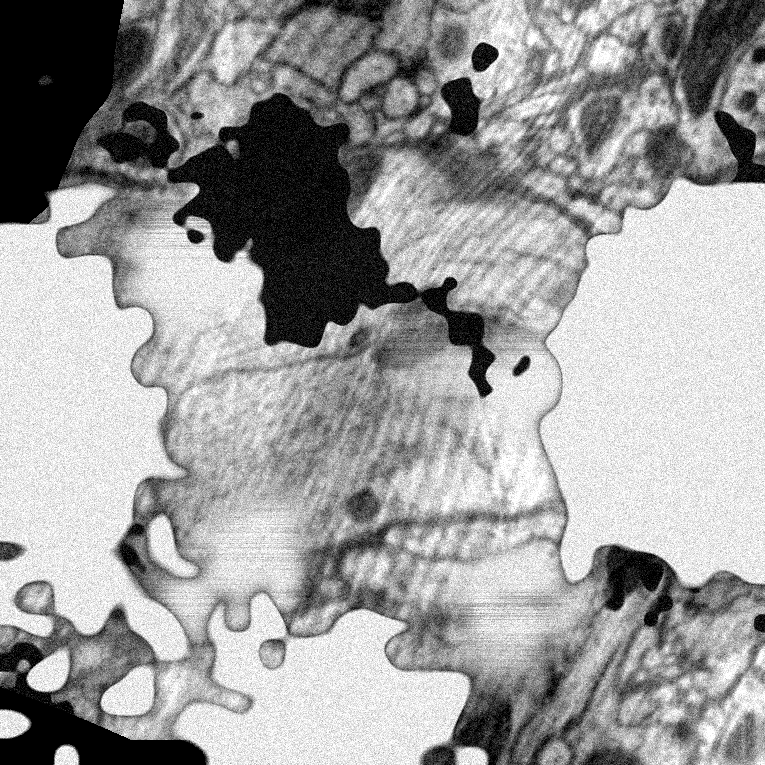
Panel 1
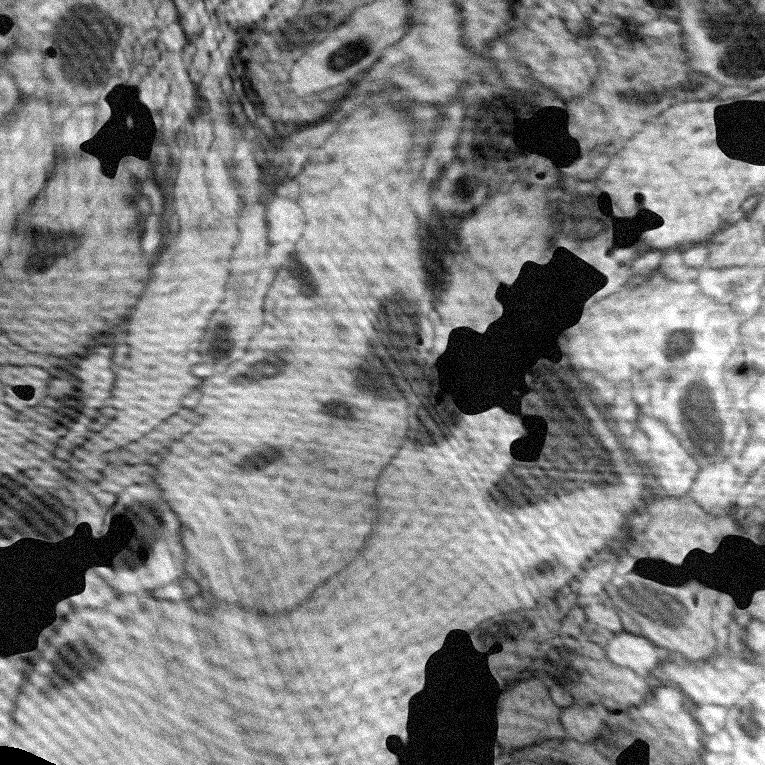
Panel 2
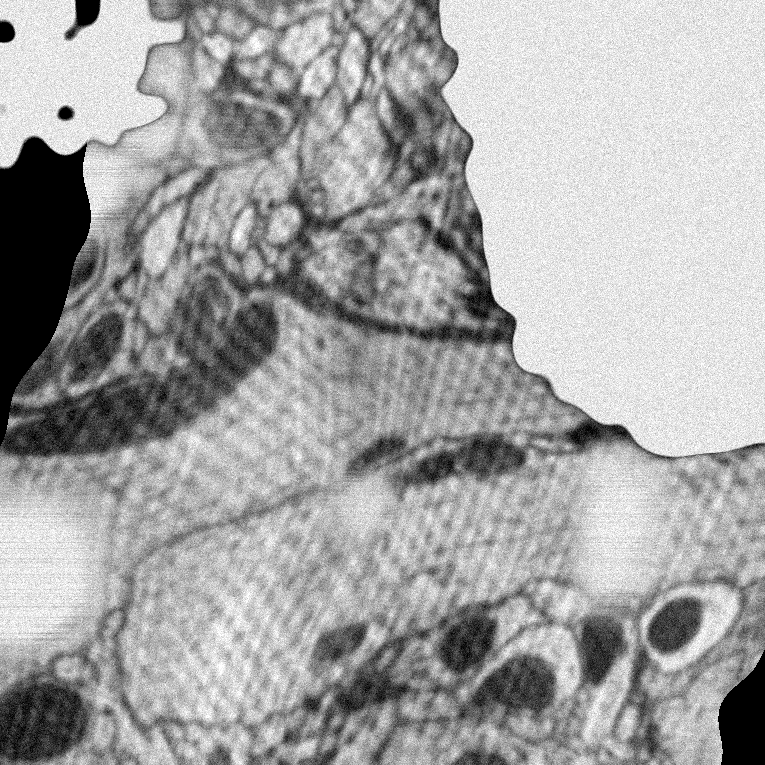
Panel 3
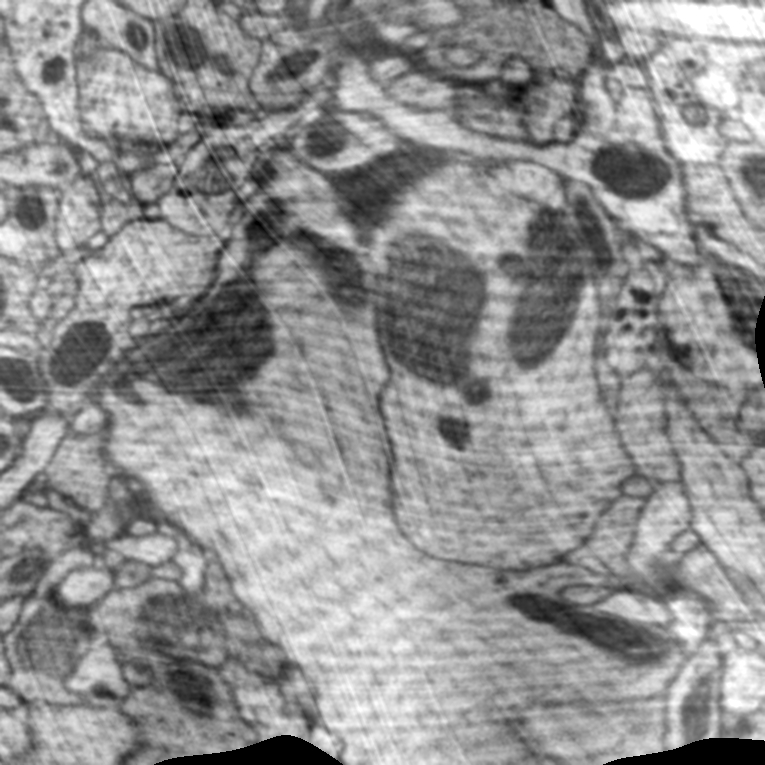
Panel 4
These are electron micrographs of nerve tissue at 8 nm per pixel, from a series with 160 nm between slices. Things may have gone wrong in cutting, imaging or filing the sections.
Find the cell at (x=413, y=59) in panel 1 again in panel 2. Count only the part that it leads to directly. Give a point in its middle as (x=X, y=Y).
(x=701, y=681)

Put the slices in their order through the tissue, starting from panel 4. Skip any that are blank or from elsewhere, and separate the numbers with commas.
4, 2, 1, 3

